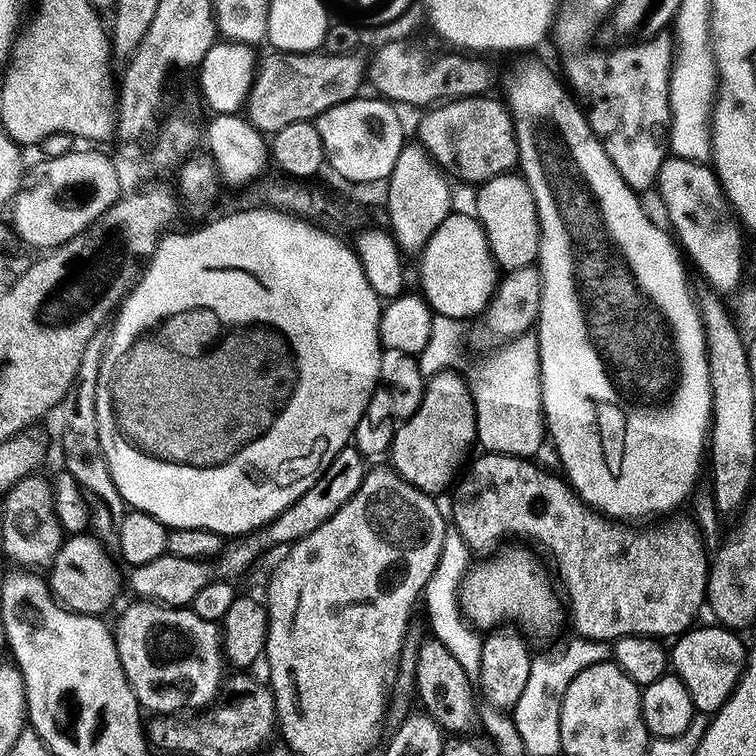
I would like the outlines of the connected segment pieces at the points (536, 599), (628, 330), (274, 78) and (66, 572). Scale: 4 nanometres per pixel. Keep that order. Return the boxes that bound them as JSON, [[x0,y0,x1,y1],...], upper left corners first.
[[460,558,560,636],[504,58,712,518],[246,50,366,134],[50,534,122,616]]

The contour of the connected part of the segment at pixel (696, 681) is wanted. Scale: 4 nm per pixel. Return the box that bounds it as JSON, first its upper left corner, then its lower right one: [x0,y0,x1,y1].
[670,626,746,714]

